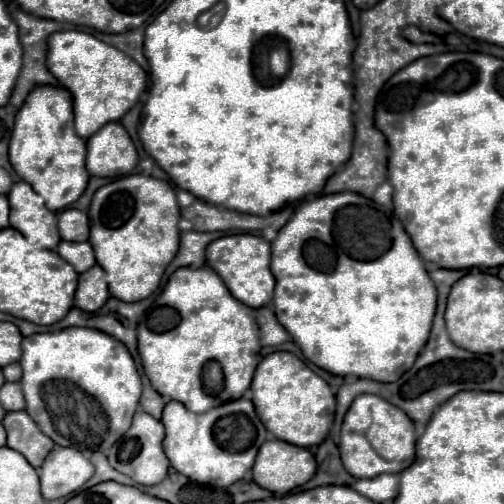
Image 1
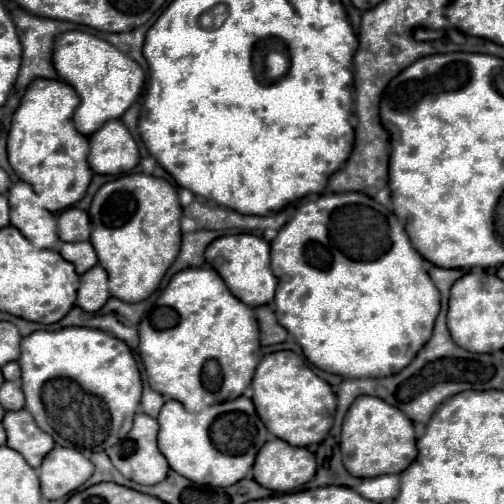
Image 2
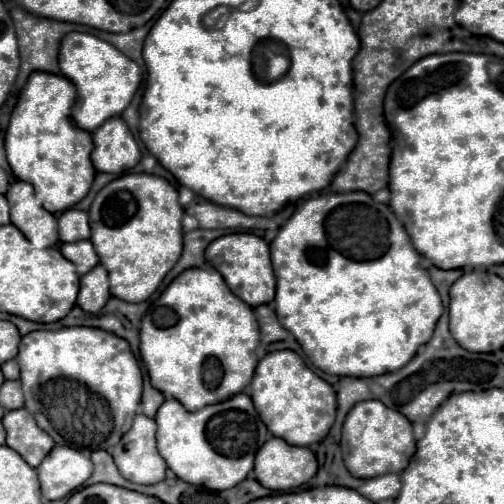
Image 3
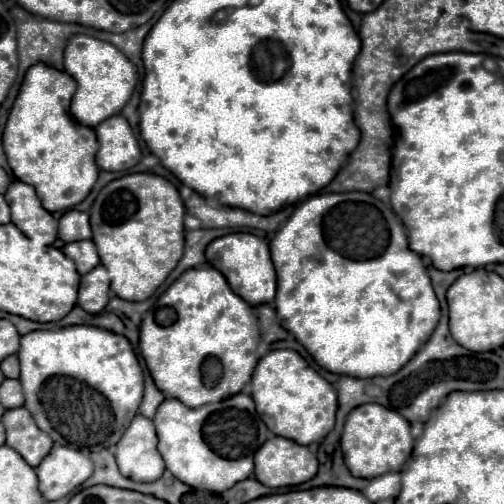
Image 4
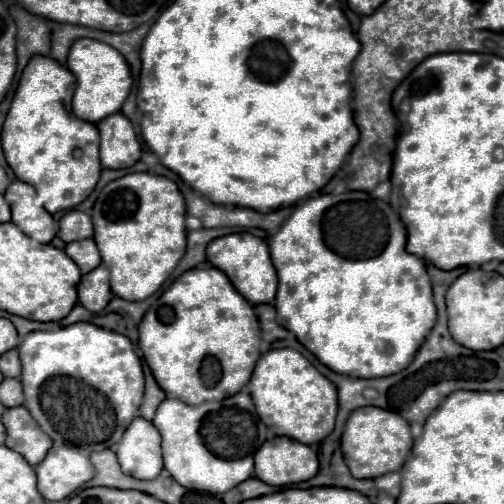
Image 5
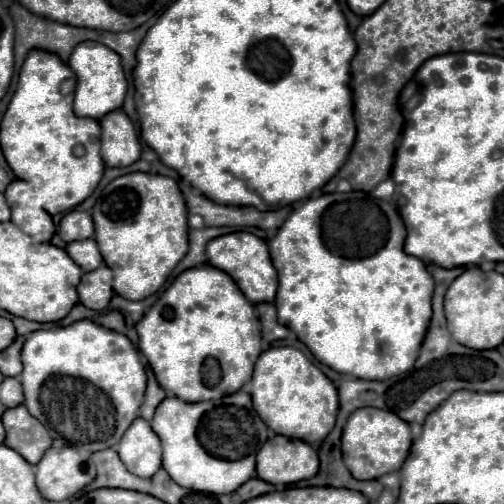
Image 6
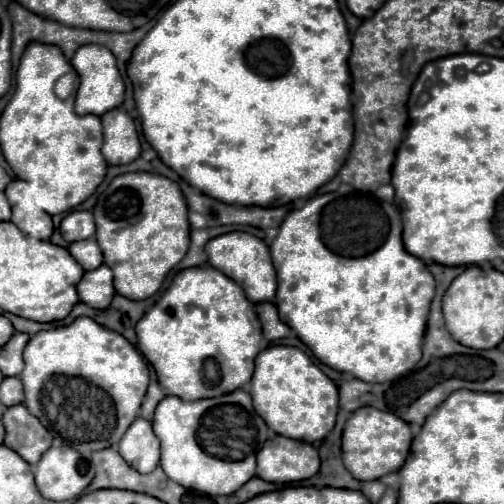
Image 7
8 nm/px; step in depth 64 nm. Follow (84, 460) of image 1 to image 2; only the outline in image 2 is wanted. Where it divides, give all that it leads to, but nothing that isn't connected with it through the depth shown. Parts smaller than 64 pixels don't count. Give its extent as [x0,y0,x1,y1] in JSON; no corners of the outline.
[38,446,96,500]

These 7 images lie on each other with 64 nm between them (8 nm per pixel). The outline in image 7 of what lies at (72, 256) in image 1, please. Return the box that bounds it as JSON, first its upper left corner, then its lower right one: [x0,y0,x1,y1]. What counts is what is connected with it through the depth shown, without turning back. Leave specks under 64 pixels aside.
[68,238,102,270]

